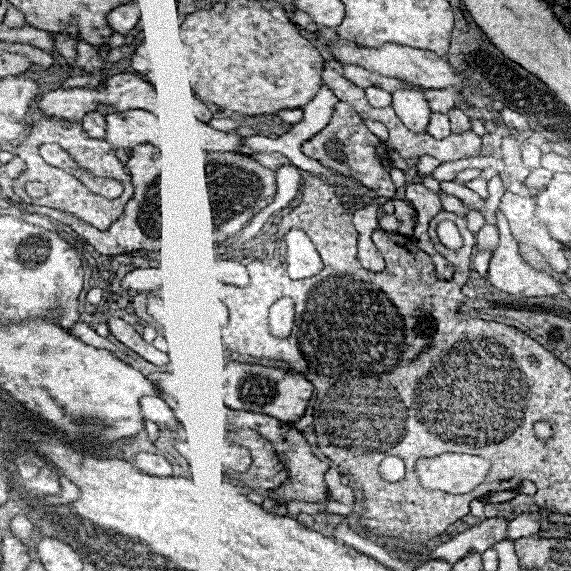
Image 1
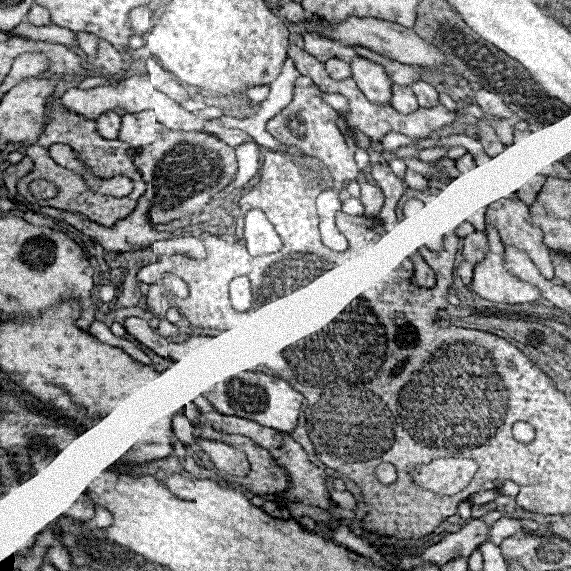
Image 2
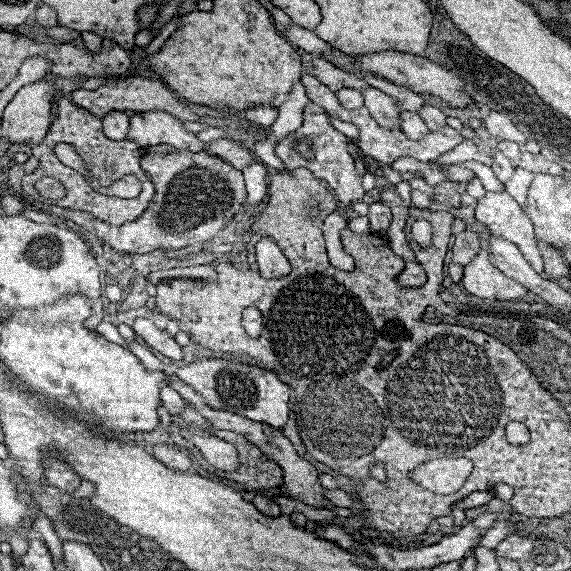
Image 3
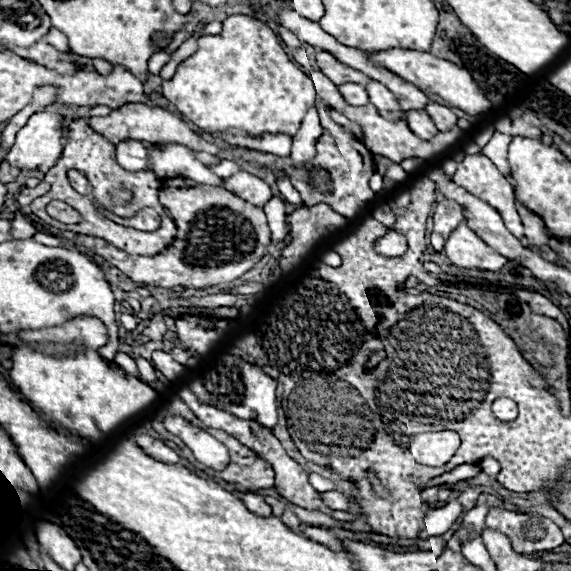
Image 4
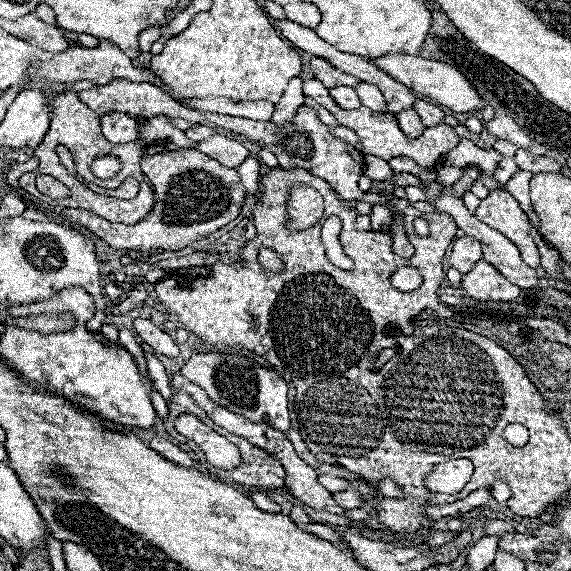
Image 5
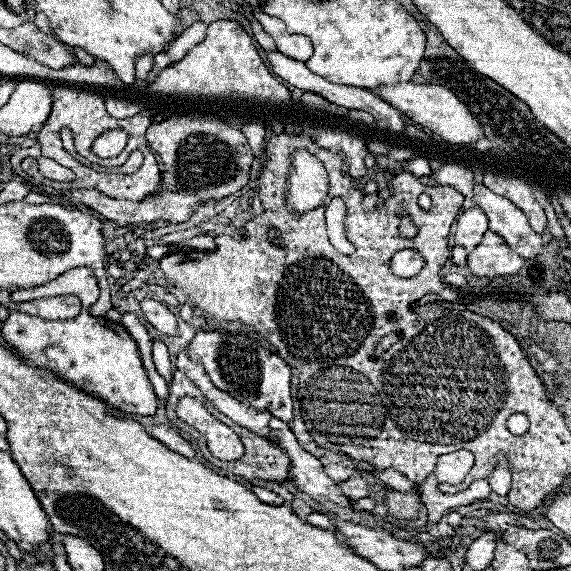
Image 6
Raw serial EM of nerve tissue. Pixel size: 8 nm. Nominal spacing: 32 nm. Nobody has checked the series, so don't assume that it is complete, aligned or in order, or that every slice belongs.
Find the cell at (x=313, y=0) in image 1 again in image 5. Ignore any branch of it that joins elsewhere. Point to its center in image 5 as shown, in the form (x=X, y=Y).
(x=306, y=14)

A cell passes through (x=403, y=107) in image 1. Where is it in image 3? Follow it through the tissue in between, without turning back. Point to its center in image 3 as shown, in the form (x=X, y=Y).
(x=384, y=109)

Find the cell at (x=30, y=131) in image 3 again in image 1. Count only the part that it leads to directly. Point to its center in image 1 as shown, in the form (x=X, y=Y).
(x=3, y=114)

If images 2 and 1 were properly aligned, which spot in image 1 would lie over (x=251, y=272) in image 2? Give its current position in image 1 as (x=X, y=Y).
(x=293, y=296)

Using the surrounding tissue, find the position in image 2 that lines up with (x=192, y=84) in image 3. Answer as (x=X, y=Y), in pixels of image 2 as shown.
(x=186, y=65)

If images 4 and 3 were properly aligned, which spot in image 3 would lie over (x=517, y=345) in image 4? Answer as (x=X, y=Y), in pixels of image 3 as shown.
(x=529, y=370)

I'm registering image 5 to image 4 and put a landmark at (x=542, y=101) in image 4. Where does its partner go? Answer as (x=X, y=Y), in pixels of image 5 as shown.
(x=563, y=137)

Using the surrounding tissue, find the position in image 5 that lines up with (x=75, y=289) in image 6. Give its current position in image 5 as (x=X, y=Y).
(x=71, y=306)

